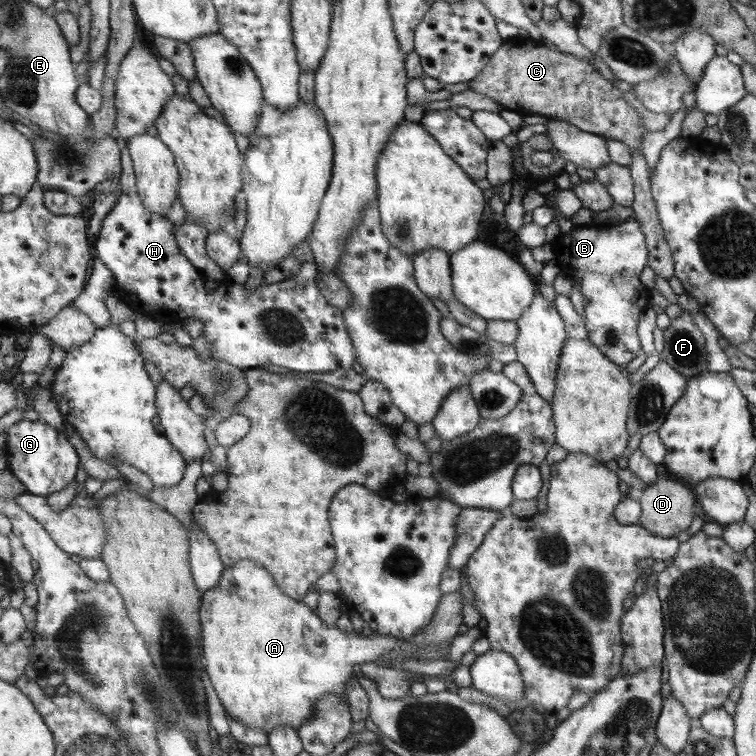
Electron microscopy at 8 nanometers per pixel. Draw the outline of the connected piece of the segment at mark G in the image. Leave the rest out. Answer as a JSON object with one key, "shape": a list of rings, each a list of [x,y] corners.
{"shape":[[[21,419],[9,426],[6,433],[6,470],[24,486],[26,493],[46,498],[60,492],[75,479],[79,466],[76,448],[53,428],[37,420]]]}

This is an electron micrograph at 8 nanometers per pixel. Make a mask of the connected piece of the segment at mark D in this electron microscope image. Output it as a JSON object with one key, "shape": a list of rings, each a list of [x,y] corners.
{"shape":[[[667,473],[661,474],[651,485],[645,486],[636,496],[640,505],[639,526],[661,538],[673,538],[677,532],[685,530],[693,518],[693,494],[679,484],[679,480],[669,480]]]}

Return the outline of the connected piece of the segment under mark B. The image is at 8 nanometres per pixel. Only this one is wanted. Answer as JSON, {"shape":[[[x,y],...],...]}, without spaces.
{"shape":[[[629,218],[609,228],[573,226],[569,234],[559,234],[550,244],[561,274],[575,281],[581,291],[587,339],[613,363],[623,367],[641,350],[636,328],[650,294],[650,290],[643,290],[643,284],[637,280],[647,262],[647,246],[636,223],[637,220]]]}

